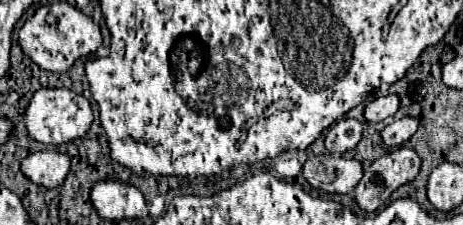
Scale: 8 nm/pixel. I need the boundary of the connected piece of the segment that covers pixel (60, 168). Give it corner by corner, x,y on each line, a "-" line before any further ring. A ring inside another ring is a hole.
39,151
21,161
23,175
47,189
55,189
63,185
65,175
69,173
69,155
59,151

